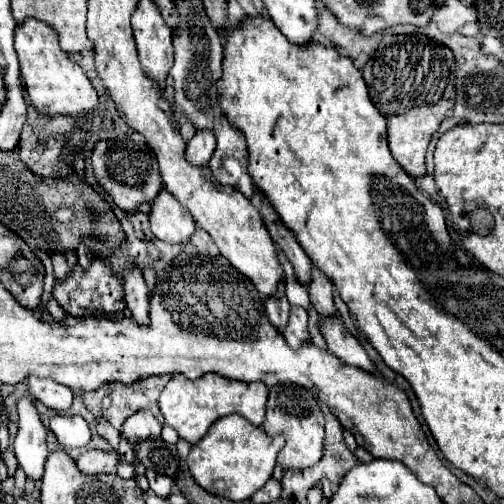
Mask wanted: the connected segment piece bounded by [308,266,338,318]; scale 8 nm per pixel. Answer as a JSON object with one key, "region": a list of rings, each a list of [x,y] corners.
{"region":[[[312,266],[312,280],[308,284],[308,294],[310,294],[312,306],[318,310],[322,318],[338,316],[332,302],[332,282],[324,276],[324,272],[316,270],[316,266]]]}

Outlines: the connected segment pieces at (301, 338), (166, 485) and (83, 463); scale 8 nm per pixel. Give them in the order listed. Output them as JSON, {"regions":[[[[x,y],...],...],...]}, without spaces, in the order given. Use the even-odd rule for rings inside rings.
{"regions":[[[[292,306],[290,308],[290,318],[288,318],[288,324],[284,328],[284,340],[290,348],[298,350],[300,346],[308,344],[310,342],[310,334],[308,334],[308,314],[304,308],[300,306]]],[[[146,470],[146,478],[150,482],[150,488],[158,494],[158,496],[170,496],[170,488],[174,484],[174,480],[170,476],[164,476],[164,474],[156,474],[154,470]]],[[[88,450],[80,454],[76,460],[78,468],[86,474],[100,474],[100,472],[116,472],[118,468],[118,456],[114,452],[102,452],[102,450]]]]}

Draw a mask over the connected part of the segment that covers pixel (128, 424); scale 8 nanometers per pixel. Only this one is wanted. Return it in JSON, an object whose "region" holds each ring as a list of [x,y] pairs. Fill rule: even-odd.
{"region":[[[134,412],[122,426],[122,434],[128,438],[130,446],[136,446],[140,440],[146,440],[150,436],[160,436],[162,424],[152,412]]]}

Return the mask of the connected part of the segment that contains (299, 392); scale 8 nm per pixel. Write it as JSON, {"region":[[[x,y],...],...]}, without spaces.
{"region":[[[298,384],[272,386],[262,428],[270,436],[284,434],[286,444],[278,454],[278,462],[284,468],[308,468],[320,462],[322,450],[324,450],[324,416],[316,398],[306,388]]]}

